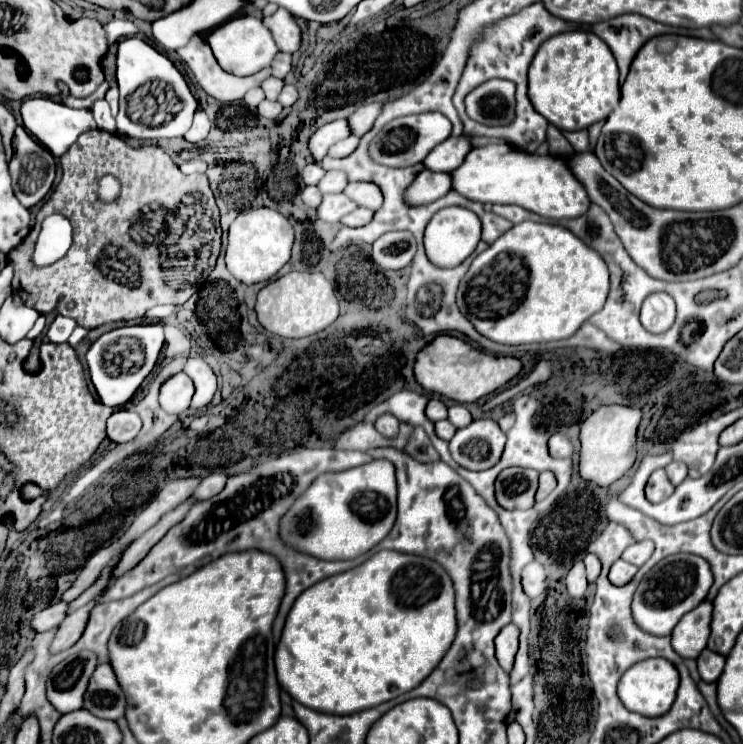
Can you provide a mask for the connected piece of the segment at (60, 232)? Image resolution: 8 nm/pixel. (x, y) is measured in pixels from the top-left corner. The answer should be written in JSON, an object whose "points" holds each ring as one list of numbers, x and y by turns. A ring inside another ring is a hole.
{"points":[[55,216,55,222,45,220,45,228,39,234,37,248,33,252,33,264,35,266,49,266,57,260,61,260,67,250,71,248,71,224,67,222,65,216],[53,224,53,226,51,226]]}

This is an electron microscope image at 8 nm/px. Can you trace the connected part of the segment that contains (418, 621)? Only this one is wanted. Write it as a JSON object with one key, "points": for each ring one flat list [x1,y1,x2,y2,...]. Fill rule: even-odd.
{"points":[[379,550,371,558,367,558,361,566,341,572,341,574,335,574,335,576,329,576,329,578,317,582,317,586,311,586,309,590,305,590,305,594,301,594,301,598,297,598,297,602,293,604,293,610,289,612,289,618,285,622,281,642,277,644,277,650,275,650,277,680,297,702,301,702,307,708,321,710,327,714,361,712,365,708,373,708,381,702,397,698,401,694,413,690,415,686,419,686,429,676,429,672,433,672,433,668,441,662,441,658,449,650,451,642,455,640,455,634,457,634,455,590,453,590,453,580,445,572,445,568,441,564,437,564,435,560,421,558,415,554,403,554,403,552,395,552,395,550]]}

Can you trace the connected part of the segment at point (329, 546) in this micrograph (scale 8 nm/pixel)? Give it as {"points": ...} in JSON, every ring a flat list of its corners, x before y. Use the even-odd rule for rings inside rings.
{"points":[[371,460,363,466,337,472,337,474,323,474,297,498,291,510,285,514,281,522,281,538,289,542,289,546,297,546,299,550,309,550,315,558,325,560,353,560,373,546,377,546,393,528,397,514,397,482,395,482,395,466,389,460]]}

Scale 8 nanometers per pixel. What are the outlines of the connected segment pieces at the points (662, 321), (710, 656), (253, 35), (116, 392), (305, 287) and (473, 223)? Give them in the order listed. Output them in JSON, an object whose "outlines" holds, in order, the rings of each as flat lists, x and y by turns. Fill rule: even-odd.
{"outlines":[[[653,292,641,308,641,324,653,332,665,332,675,320,675,300,667,292]],[[705,648,697,658,697,666,699,666,699,674,705,682,717,682,723,672,723,666,725,666,725,656,715,654,713,650]],[[245,14,235,16,229,22,217,26,215,30,211,30,211,34,207,36,207,42,209,42,217,62,221,64,221,68,229,74,235,74,235,76,251,76,255,72,271,66,275,54,279,52,271,32,261,22,261,18,245,16]],[[147,324,147,326,123,326,103,334,87,352,87,366,91,374,91,382,97,388,97,394,105,406,119,408,127,404,143,380,153,370,159,352,163,348,163,326]],[[289,272,261,288,255,310,267,332,283,338,305,338,325,330,337,320,339,302,333,284,321,272]],[[449,206,439,210,427,224,425,230,425,250,429,260,435,266,441,268,453,268,459,266,477,246,477,242,481,240,481,220,475,212,461,208,461,206]]]}

